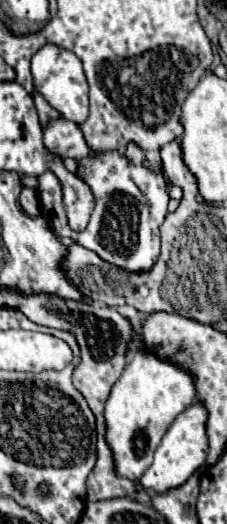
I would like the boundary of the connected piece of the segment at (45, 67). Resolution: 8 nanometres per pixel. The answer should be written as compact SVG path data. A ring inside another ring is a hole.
M51 45L39 49L35 59L31 59L31 73L35 91L39 91L61 115L67 115L73 123L83 123L87 119L87 81L83 79L83 65L75 55L71 55L71 51Z

